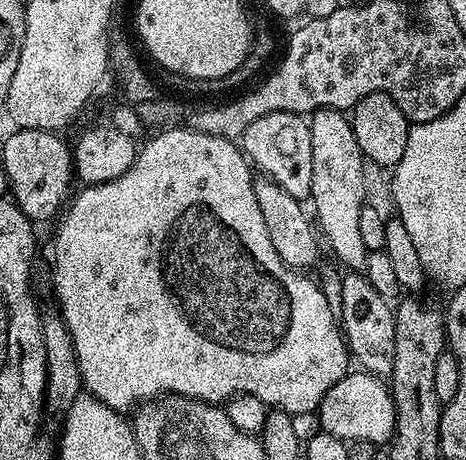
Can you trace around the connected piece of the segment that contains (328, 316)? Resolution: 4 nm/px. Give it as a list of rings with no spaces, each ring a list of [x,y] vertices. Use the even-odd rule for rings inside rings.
[[[166,128],[155,133],[158,135],[143,150],[141,147],[135,153],[134,162],[124,176],[79,189],[79,194],[75,193],[69,199],[57,219],[54,243],[50,246],[50,282],[54,285],[55,300],[62,305],[58,306],[75,348],[85,393],[119,412],[133,411],[139,404],[159,396],[179,394],[185,398],[198,398],[202,402],[224,404],[235,394],[247,394],[256,396],[256,400],[268,408],[295,416],[313,415],[328,388],[339,382],[352,366],[339,319],[332,314],[319,283],[313,277],[306,278],[310,276],[305,273],[295,273],[284,264],[284,260],[280,260],[276,248],[272,248],[260,204],[256,204],[254,178],[250,174],[252,166],[241,149],[228,138],[208,136],[189,128],[178,129],[182,128]]]

